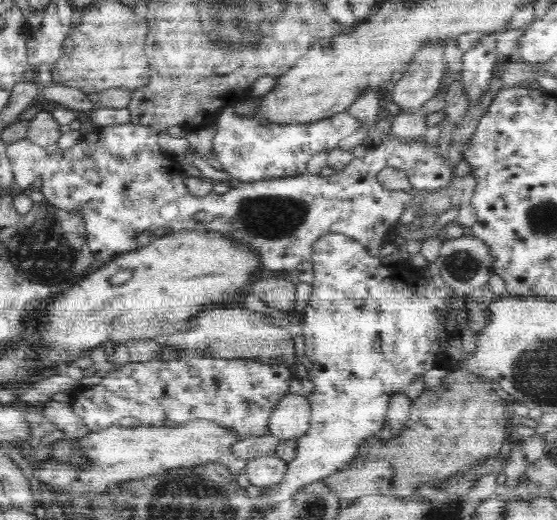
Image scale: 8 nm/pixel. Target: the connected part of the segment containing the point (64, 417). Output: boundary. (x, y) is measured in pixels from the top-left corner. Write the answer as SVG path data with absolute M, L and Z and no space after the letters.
M51 399L41 405L41 412L45 418L55 424L68 440L81 440L89 434L90 430L73 412L69 403L52 401Z

